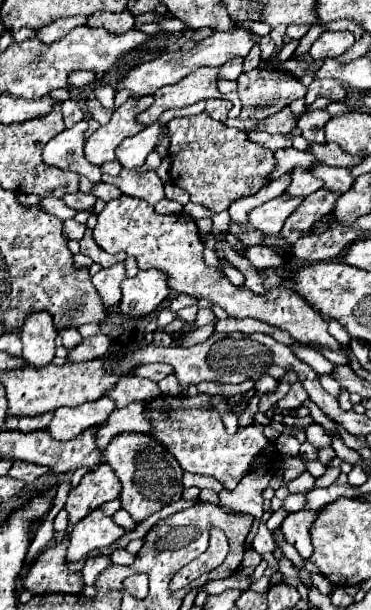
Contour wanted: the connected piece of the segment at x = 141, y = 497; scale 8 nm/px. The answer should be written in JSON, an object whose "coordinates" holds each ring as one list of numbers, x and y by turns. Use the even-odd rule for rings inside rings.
{"coordinates":[[120,433,110,439,104,449,104,461,112,467,122,483,122,509,126,509,136,523,144,521,162,507,178,501,182,497,182,467,176,457,150,433]]}

